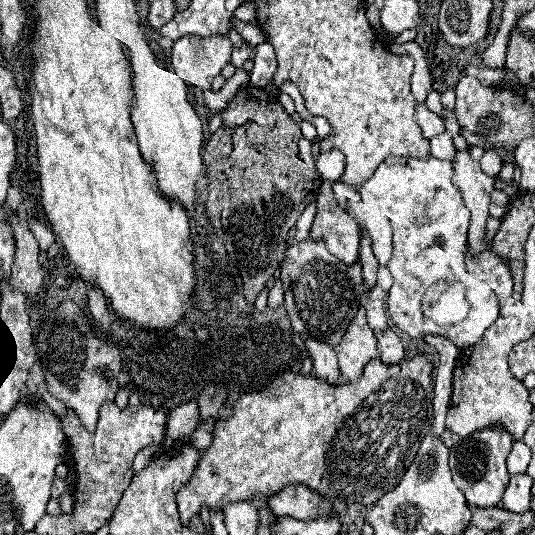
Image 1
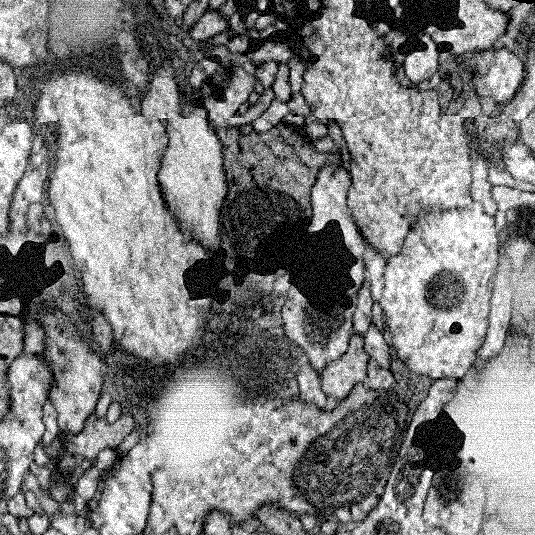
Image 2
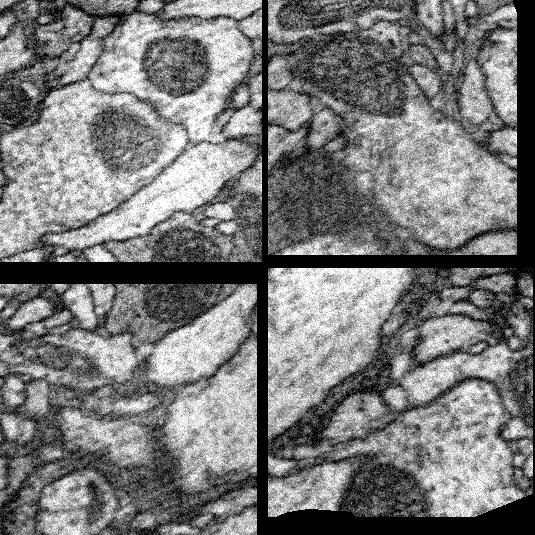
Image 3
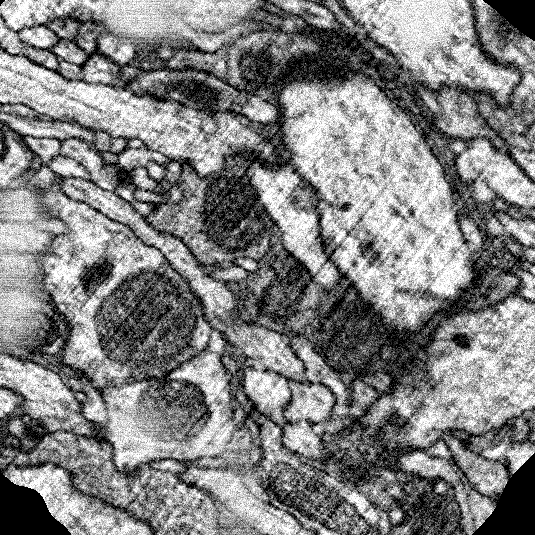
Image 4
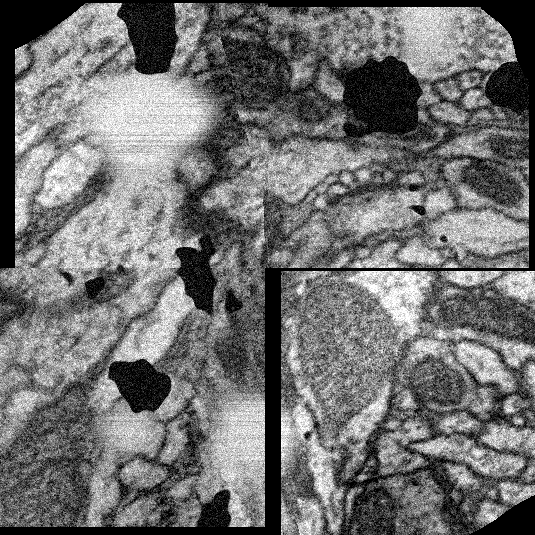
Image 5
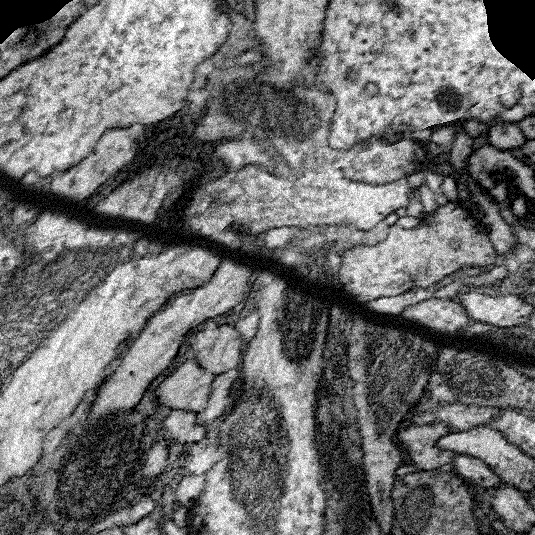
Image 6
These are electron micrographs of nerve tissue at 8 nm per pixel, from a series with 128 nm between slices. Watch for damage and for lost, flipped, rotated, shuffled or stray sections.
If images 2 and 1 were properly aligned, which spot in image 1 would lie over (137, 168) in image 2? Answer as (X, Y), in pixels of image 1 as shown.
(133, 174)

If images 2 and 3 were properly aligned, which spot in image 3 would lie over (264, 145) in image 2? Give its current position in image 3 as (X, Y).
(121, 321)

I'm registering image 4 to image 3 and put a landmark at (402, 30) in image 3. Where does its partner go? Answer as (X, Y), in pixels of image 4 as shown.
(398, 499)

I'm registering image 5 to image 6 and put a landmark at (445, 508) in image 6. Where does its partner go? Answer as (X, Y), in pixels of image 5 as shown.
(410, 514)

